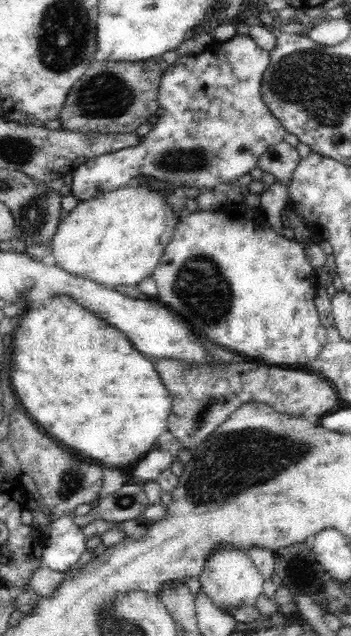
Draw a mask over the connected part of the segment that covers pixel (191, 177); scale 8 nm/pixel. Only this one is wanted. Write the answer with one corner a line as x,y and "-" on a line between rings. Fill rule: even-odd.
235,35
226,43
216,43
214,49
204,49
198,55
182,55
161,75
157,91
158,121
140,141
132,146
88,158
73,171
70,193
78,201
96,194
131,184
136,177
152,179
168,187
183,187
187,191
212,190
220,183
236,182
238,177
256,167
269,145
280,143
286,135
283,123
272,114
262,97
262,79
270,63
270,52
256,44
250,35

